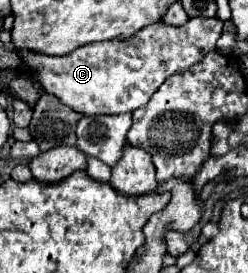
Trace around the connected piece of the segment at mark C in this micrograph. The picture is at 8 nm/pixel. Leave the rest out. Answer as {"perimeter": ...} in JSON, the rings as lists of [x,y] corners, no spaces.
{"perimeter":[[[193,17],[183,27],[171,27],[163,21],[143,27],[129,39],[111,39],[89,43],[63,57],[49,57],[21,49],[21,57],[37,75],[47,93],[59,97],[67,107],[83,115],[117,115],[133,113],[143,107],[161,83],[199,63],[221,37],[223,21],[217,17]]]}

